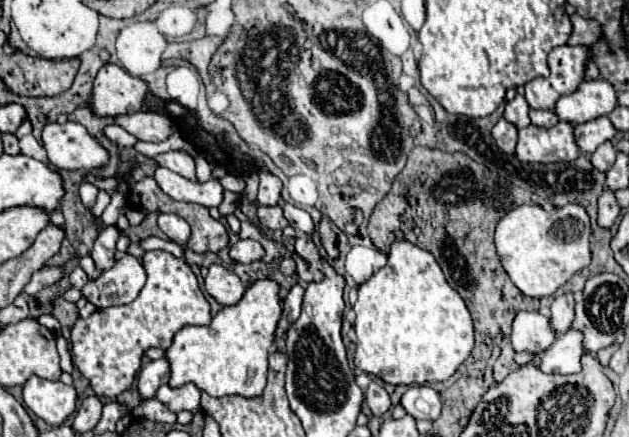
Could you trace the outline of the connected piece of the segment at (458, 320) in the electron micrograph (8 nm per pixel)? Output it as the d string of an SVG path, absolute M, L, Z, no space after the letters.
M407 240L391 244L387 266L359 286L359 298L353 310L357 314L353 324L357 334L355 366L367 374L375 374L387 384L413 386L445 382L471 356L471 350L475 346L473 320L459 292L447 284L433 254Z

